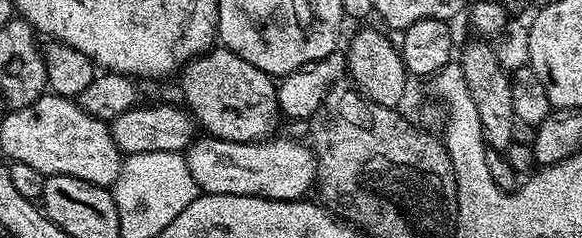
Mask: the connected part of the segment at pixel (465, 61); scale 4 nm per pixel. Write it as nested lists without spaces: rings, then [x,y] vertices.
[[[475,42],[479,43],[469,44],[464,49],[463,56],[458,56],[457,62],[465,75],[465,85],[469,89],[469,97],[473,97],[473,105],[477,105],[482,142],[492,152],[503,153],[516,138],[517,123],[513,113],[511,75],[498,63],[494,46],[490,42]]]

